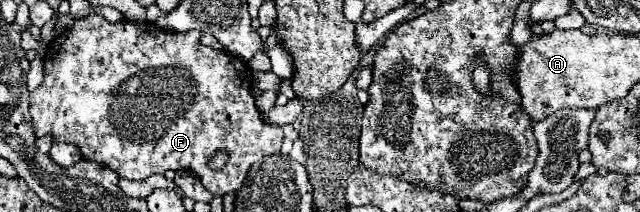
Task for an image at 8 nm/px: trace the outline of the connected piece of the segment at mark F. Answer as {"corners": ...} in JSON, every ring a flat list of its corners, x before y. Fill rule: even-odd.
{"corners":[[87,16,83,20,75,20,75,24,71,26,71,30,65,36,59,36,57,40,53,40,49,44,51,48,51,56,45,58,45,78,43,84,31,92,31,120,33,120,33,132,35,138,41,136,51,136,53,142,69,142,79,146,81,154,85,160,97,162,101,166,107,166,109,170,113,170,119,178,129,178,129,180,145,180,151,174,163,174,165,170,189,170,195,172,203,186,213,192,215,196,225,196,229,192,237,192,249,172,249,166,263,160,265,156,273,156,281,150,281,142,283,142,283,130,279,126,273,126,269,122,265,122,255,106,255,98,251,92,251,72,249,66,243,60,237,60,233,56,229,56,229,52,225,50,217,50,217,48,207,48,201,46,199,42,201,32,197,30,189,30,183,34,177,32,165,32,161,28,157,28,151,22,127,22,121,20,117,24,107,22,103,16],[217,150,227,150,229,152,229,160,221,170,211,170,207,166,209,158,217,152]]}

